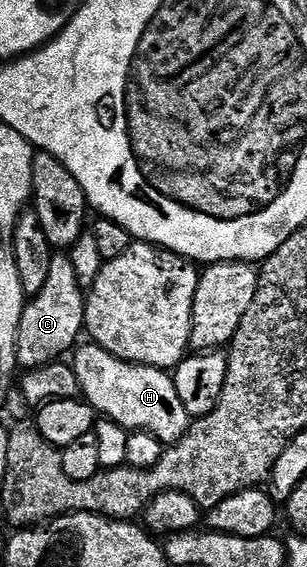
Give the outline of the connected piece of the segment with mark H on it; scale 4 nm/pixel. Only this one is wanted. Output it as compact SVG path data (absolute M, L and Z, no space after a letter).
M81 345L76 348L71 366L81 386L84 402L94 412L100 413L106 420L114 421L129 433L138 429L146 431L162 445L172 445L185 436L191 417L187 409L183 409L183 401L179 401L179 393L169 371L122 363L120 359L106 355L100 347L88 346Z

